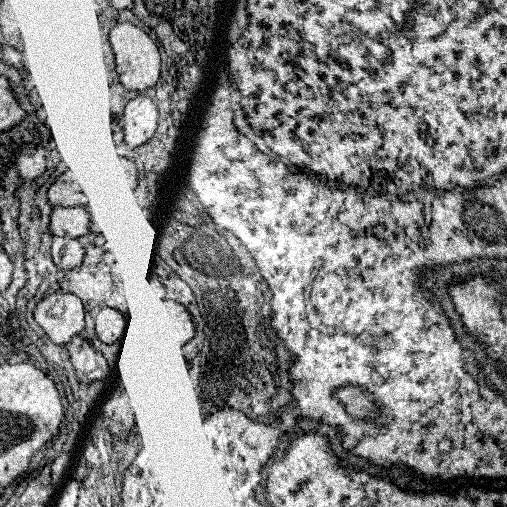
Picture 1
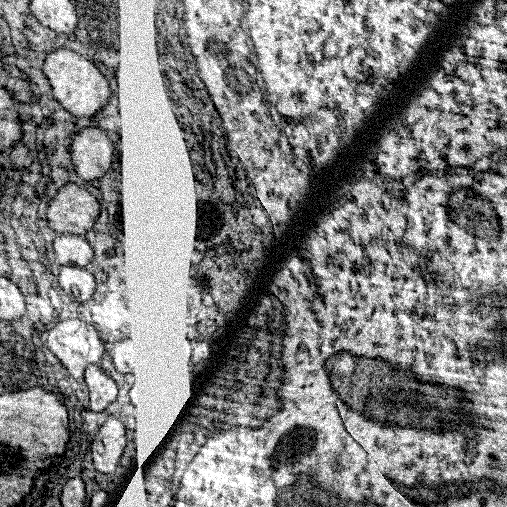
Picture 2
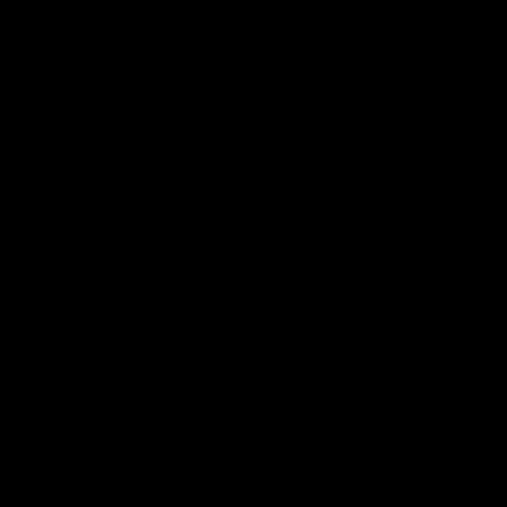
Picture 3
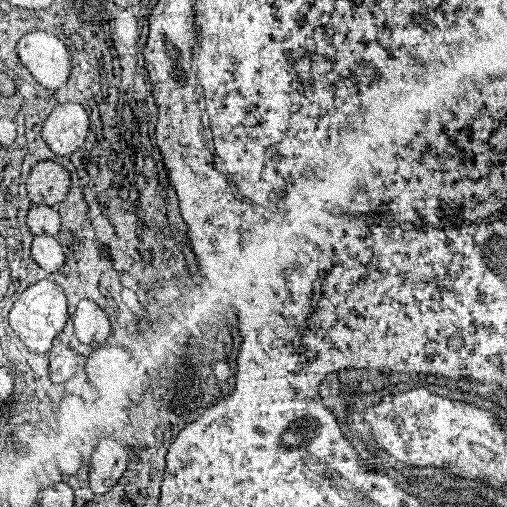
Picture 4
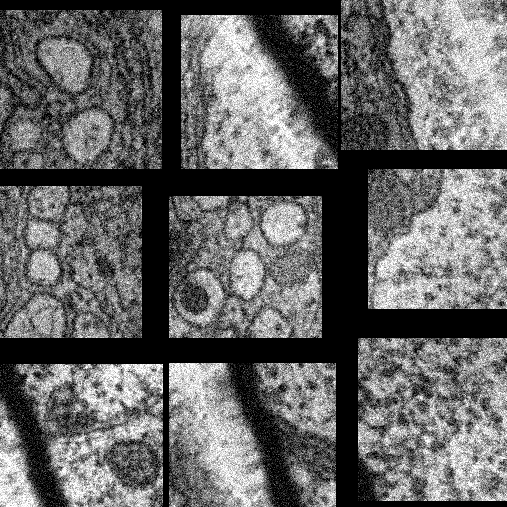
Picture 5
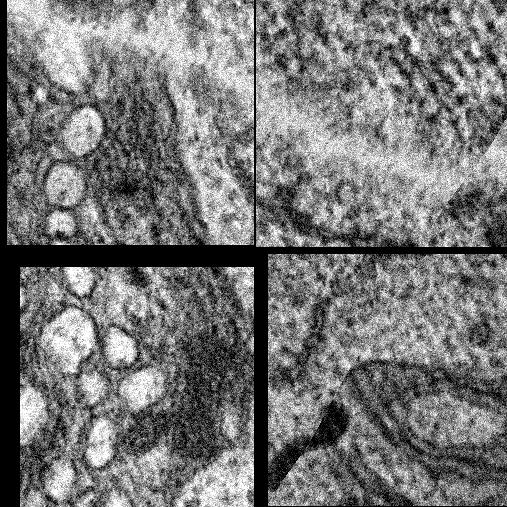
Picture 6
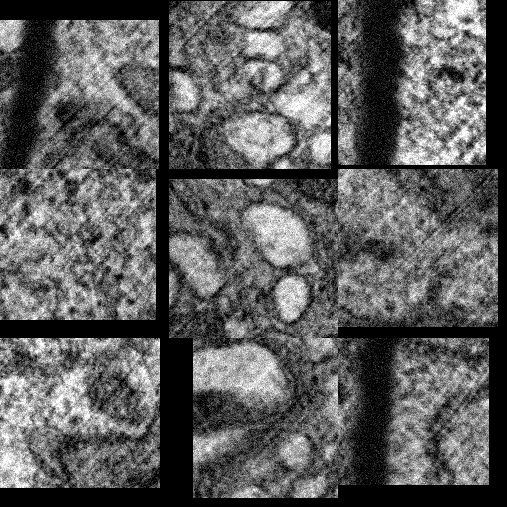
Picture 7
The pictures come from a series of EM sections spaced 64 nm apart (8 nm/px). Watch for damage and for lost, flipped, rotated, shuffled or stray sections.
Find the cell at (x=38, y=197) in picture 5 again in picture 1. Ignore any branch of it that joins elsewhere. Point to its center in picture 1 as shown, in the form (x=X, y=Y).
(x=73, y=189)

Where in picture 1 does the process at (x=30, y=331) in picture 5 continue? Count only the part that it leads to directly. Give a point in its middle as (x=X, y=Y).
(x=60, y=317)

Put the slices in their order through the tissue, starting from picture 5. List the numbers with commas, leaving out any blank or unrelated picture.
5, 4, 6, 2, 7, 1

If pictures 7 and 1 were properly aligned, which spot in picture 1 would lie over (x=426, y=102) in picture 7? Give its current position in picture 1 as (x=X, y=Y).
(x=318, y=92)

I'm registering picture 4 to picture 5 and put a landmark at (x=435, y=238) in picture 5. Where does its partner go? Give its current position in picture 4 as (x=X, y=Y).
(x=223, y=422)

